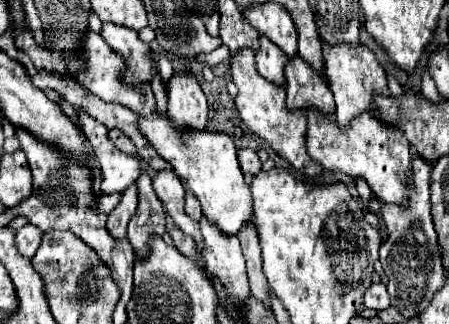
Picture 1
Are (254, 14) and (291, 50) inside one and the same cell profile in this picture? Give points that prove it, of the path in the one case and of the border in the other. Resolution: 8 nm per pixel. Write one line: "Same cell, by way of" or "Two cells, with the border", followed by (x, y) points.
Same cell, by way of (282, 40)

